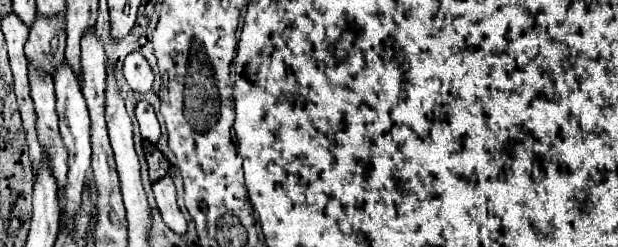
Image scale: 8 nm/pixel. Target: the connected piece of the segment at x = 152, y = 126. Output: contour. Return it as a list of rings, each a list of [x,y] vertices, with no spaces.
[[[145,100],[137,102],[135,116],[137,116],[137,122],[139,122],[139,130],[141,130],[143,140],[149,140],[151,144],[157,144],[157,140],[161,136],[161,130],[159,130],[159,122],[157,122],[157,116],[155,116],[153,106],[149,102],[145,102]]]

